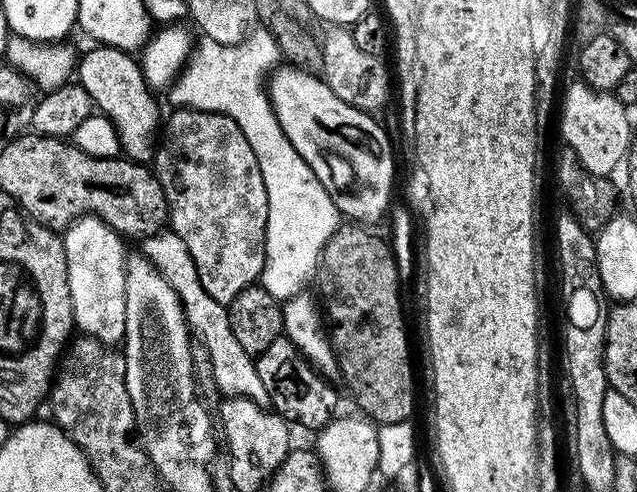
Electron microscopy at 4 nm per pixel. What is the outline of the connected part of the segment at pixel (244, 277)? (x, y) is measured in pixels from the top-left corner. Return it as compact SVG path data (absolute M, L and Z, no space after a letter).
M183 107L173 113L168 126L163 126L155 150L154 172L166 195L171 232L186 243L206 295L227 307L238 291L257 284L264 272L266 183L254 147L250 147L234 119Z

